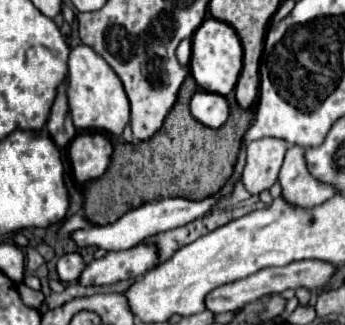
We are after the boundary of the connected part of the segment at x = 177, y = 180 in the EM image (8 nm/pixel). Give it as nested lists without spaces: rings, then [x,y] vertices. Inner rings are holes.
[[[188,76],[180,86],[178,100],[174,108],[168,112],[162,128],[148,140],[140,140],[138,144],[114,144],[116,152],[112,154],[112,162],[108,170],[92,180],[84,192],[84,210],[86,218],[94,224],[112,224],[128,210],[138,208],[156,198],[182,196],[190,200],[204,200],[228,182],[232,176],[240,144],[236,144],[248,126],[254,120],[254,110],[230,110],[228,122],[214,130],[198,124],[190,114],[190,98],[198,86]]]

